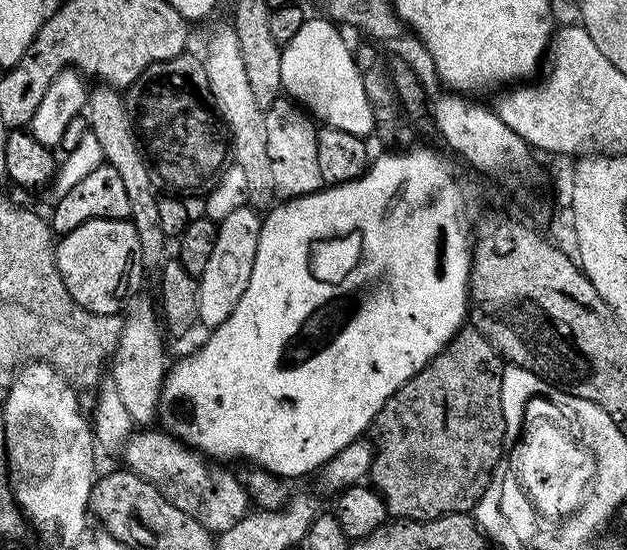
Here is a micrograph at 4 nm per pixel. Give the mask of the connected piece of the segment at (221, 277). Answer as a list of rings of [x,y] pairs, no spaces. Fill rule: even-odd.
[[[248,205],[229,213],[229,217],[218,220],[218,224],[217,242],[205,265],[205,273],[199,279],[199,323],[207,329],[220,327],[233,309],[237,309],[237,301],[241,301],[241,293],[245,293],[245,285],[249,285],[249,277],[253,274],[253,257],[257,257],[263,219],[256,208]]]

